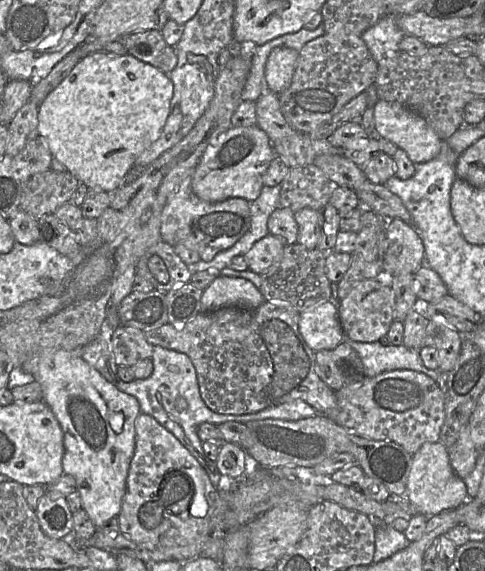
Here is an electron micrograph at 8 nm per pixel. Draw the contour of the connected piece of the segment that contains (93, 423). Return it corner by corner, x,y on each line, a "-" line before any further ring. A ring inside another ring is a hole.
42,349
29,357
20,369
22,372
31,375
33,381
41,385
42,401
52,410
63,430
64,455
62,466
64,473
75,479
83,509
97,529
102,528
110,519
118,517
121,510
129,467
135,452
135,422
142,412
138,400
106,380
76,352
64,349
-
116,414
123,416
123,425
120,432
114,431
110,424
110,420

